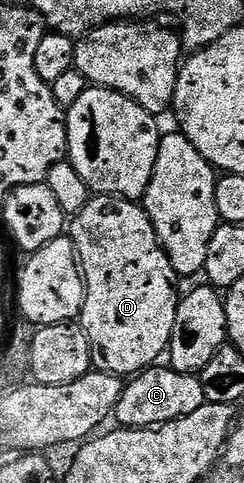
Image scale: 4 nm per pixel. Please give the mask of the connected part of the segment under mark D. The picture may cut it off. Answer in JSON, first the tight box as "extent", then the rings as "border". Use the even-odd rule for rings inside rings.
{"extent":[69,195,181,377],"border":[[[95,195],[85,209],[78,211],[70,220],[69,238],[75,243],[79,265],[83,268],[83,284],[87,286],[81,326],[89,337],[92,368],[120,377],[134,377],[156,366],[171,346],[181,291],[175,288],[175,270],[173,265],[169,265],[169,257],[160,245],[146,211],[130,199],[121,199],[117,195]]]}

